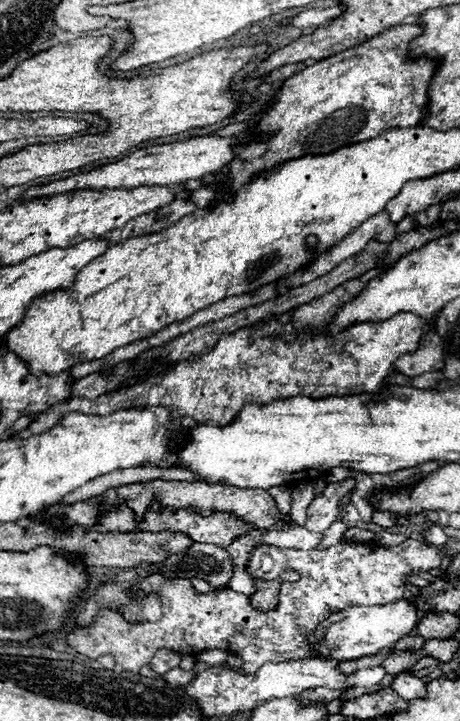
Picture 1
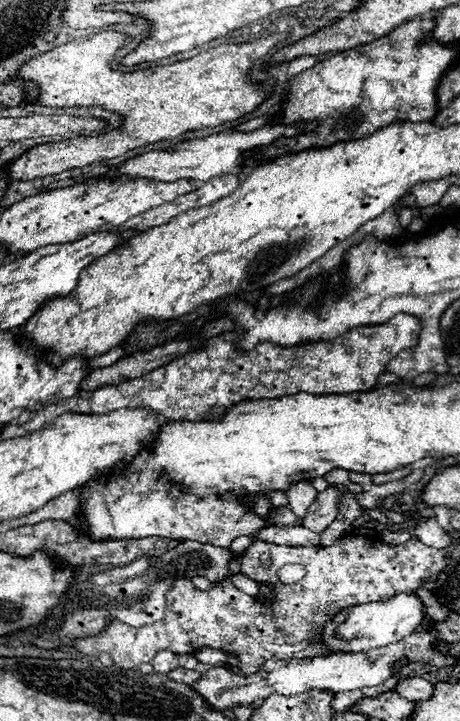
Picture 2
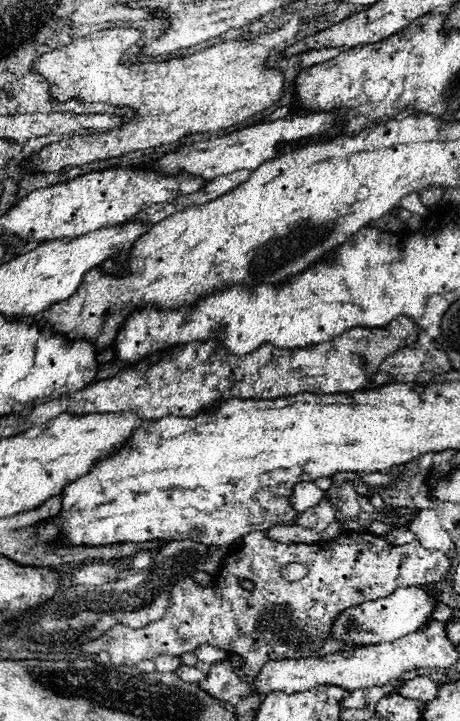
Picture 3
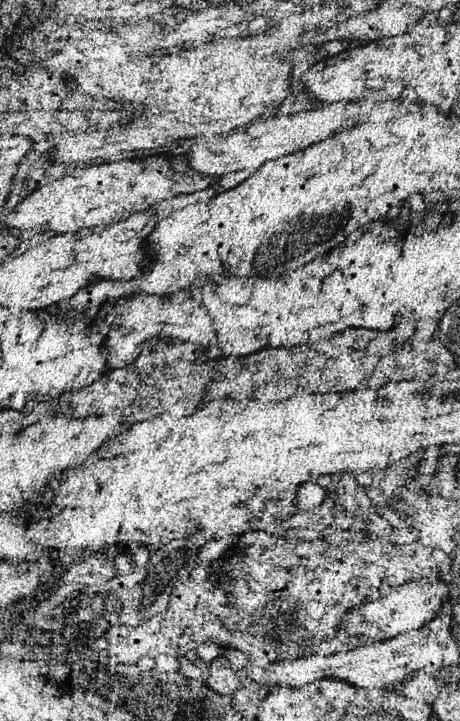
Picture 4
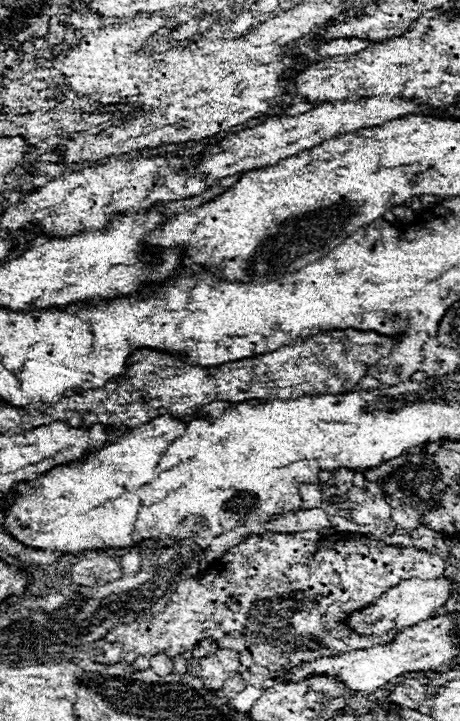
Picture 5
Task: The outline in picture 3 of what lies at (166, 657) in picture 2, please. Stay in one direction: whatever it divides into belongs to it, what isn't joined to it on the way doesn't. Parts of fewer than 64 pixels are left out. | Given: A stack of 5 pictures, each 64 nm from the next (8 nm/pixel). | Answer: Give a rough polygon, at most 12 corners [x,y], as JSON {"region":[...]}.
{"region":[[160,656],[154,660],[156,672],[176,672],[180,658]]}

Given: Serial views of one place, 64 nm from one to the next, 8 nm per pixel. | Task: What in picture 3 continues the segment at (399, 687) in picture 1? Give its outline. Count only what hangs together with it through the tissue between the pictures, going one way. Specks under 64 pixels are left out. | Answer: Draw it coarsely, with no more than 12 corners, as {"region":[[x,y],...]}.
{"region":[[416,676],[398,688],[410,700],[428,702],[438,686],[428,676]]}

